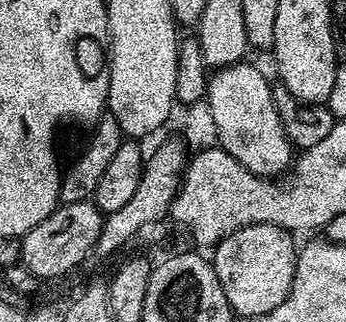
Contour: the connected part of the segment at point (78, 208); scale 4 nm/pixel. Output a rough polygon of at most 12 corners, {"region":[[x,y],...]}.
{"region":[[94,200],[60,204],[21,239],[40,279],[92,256],[104,214]]}

